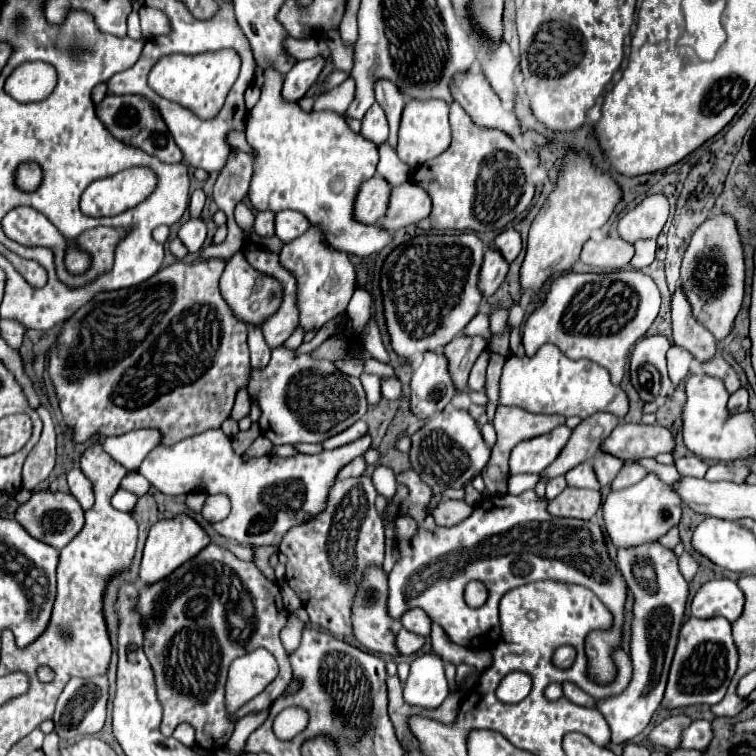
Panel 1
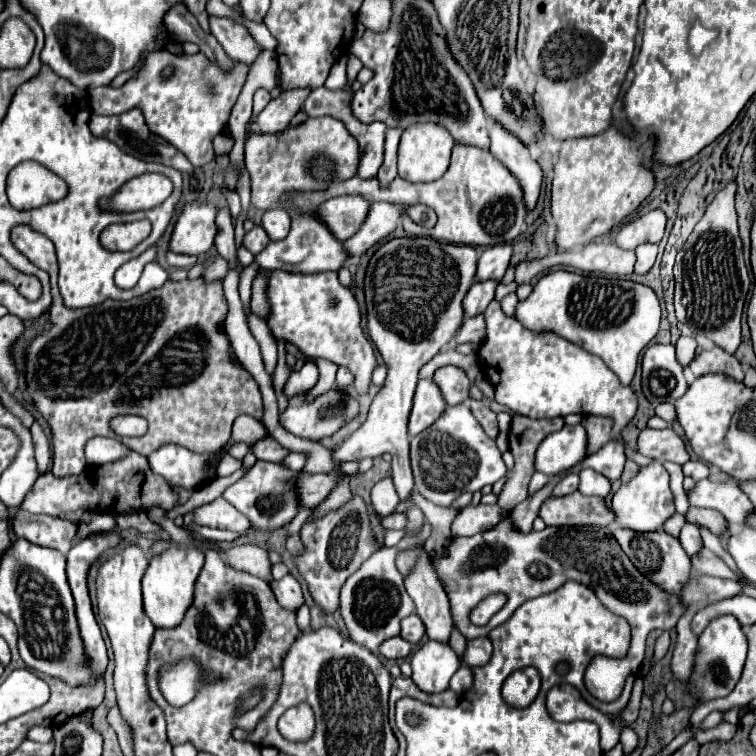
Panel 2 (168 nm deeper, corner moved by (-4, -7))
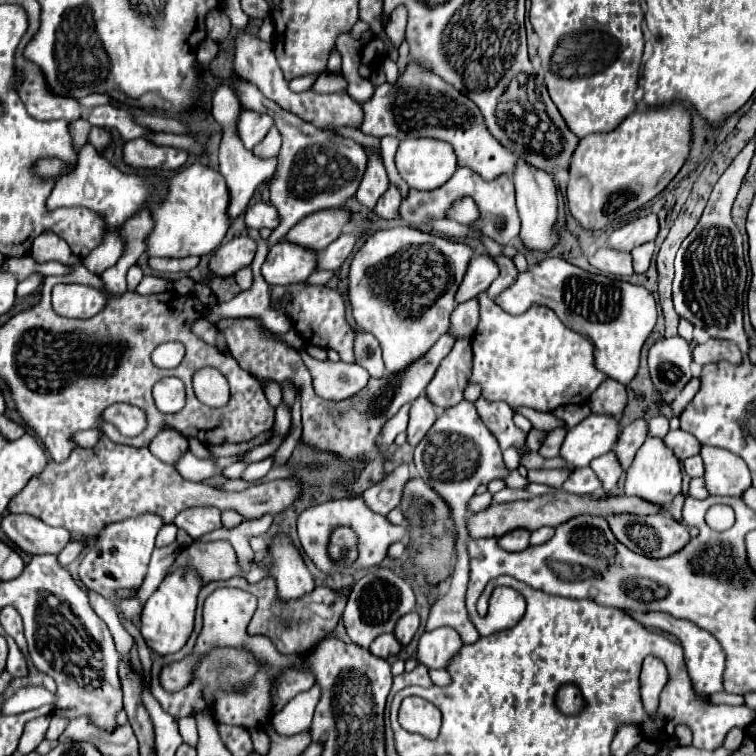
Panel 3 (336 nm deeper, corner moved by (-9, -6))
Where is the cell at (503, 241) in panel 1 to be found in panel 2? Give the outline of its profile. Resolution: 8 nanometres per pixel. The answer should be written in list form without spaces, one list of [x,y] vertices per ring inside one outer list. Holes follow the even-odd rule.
[[[500,244],[500,246],[486,248],[478,258],[476,280],[488,280],[488,278],[502,280],[502,276],[506,274],[510,266],[512,252],[514,252],[512,244]]]

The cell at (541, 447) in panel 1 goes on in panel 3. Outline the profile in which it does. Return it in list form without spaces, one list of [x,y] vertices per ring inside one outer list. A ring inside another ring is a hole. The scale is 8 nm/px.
[[[589,415],[567,431],[561,445],[561,457],[577,467],[587,467],[591,459],[609,453],[619,437],[619,421],[609,415]]]

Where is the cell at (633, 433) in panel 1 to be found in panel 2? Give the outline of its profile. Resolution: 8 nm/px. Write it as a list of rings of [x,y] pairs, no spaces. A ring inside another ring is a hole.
[[[644,428],[636,440],[636,448],[640,454],[660,462],[668,460],[668,462],[684,464],[686,460],[690,460],[690,456],[686,456],[686,446],[682,438],[672,428],[664,428],[664,430]]]

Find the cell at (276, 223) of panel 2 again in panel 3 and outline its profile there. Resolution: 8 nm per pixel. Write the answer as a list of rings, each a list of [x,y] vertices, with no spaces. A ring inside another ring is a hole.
[[[255,203],[245,211],[245,227],[247,229],[275,229],[279,225],[279,215],[273,205],[267,203]]]

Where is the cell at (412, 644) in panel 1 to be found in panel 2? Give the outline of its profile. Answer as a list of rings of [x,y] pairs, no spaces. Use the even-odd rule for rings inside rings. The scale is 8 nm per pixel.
[[[394,636],[390,640],[386,640],[382,646],[380,646],[380,652],[384,658],[390,658],[390,660],[404,660],[410,656],[410,652],[414,650],[412,644],[408,644],[402,636]]]

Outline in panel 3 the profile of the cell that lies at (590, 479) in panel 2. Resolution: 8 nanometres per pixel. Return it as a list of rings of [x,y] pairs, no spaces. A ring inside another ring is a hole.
[[[609,451],[609,453],[593,459],[591,469],[593,469],[593,471],[597,473],[597,477],[603,481],[603,489],[605,489],[605,491],[611,491],[611,489],[617,485],[621,473],[623,473],[621,463],[617,463],[615,451]]]

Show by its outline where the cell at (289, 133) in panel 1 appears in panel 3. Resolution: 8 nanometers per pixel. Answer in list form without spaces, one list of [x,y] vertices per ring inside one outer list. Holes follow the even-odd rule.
[[[277,243],[261,267],[267,285],[293,285],[305,281],[315,271],[315,253],[293,243]]]

